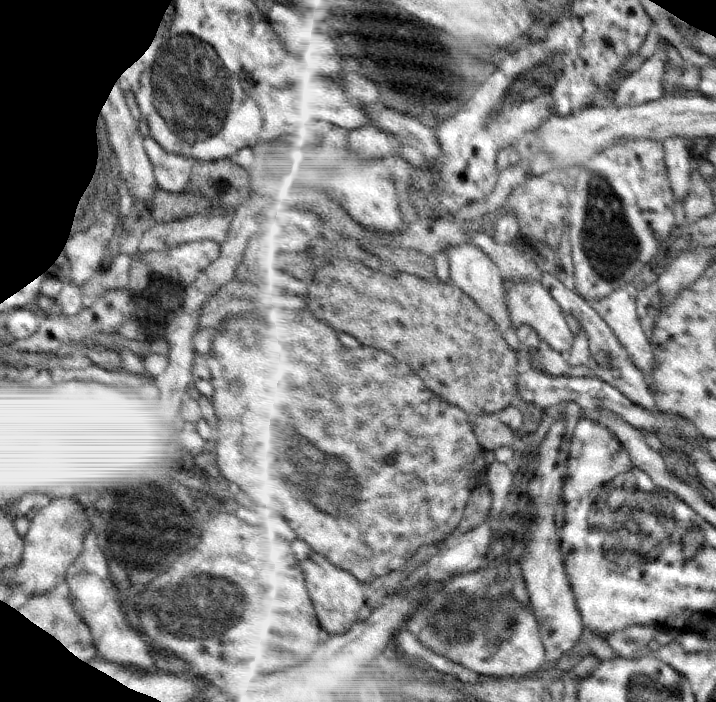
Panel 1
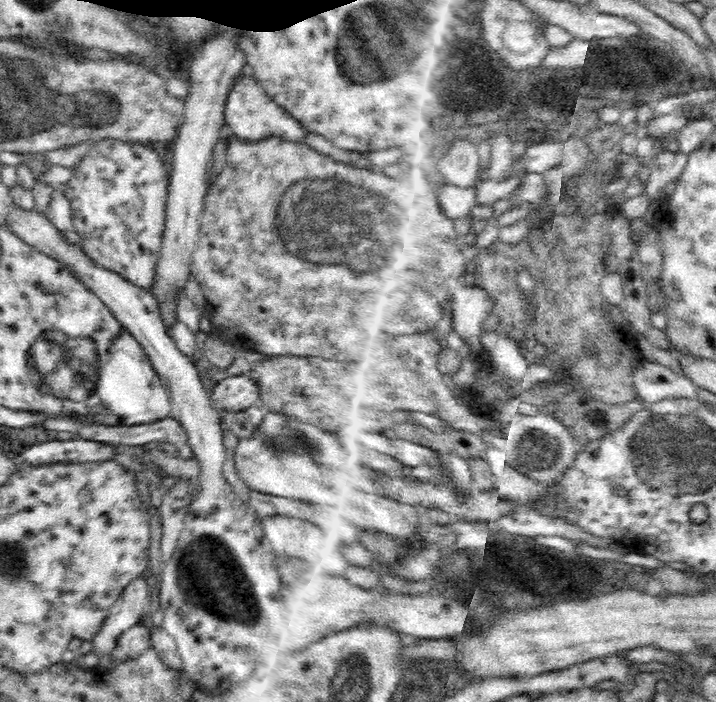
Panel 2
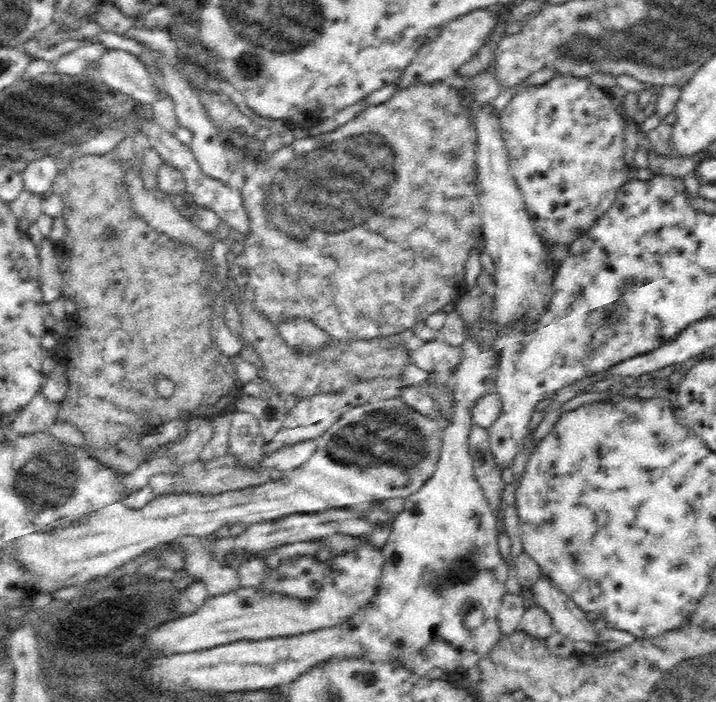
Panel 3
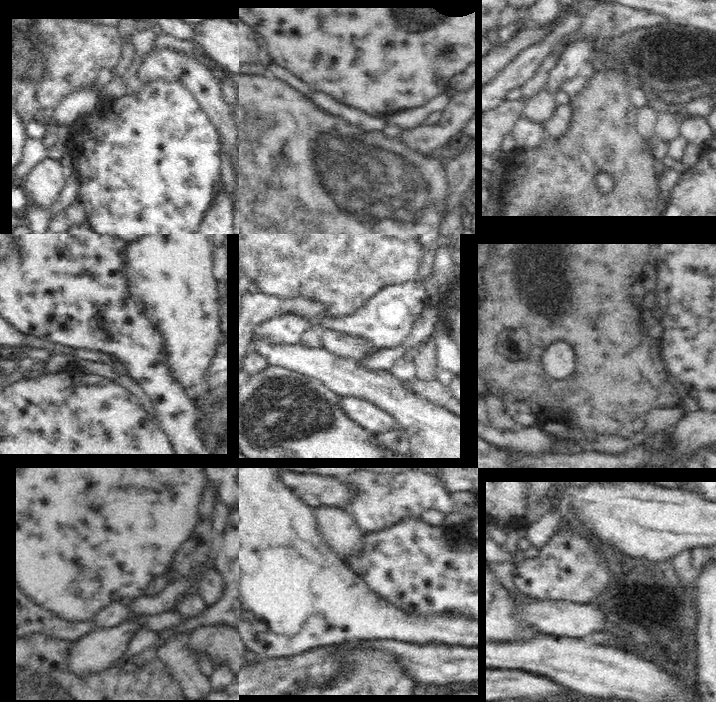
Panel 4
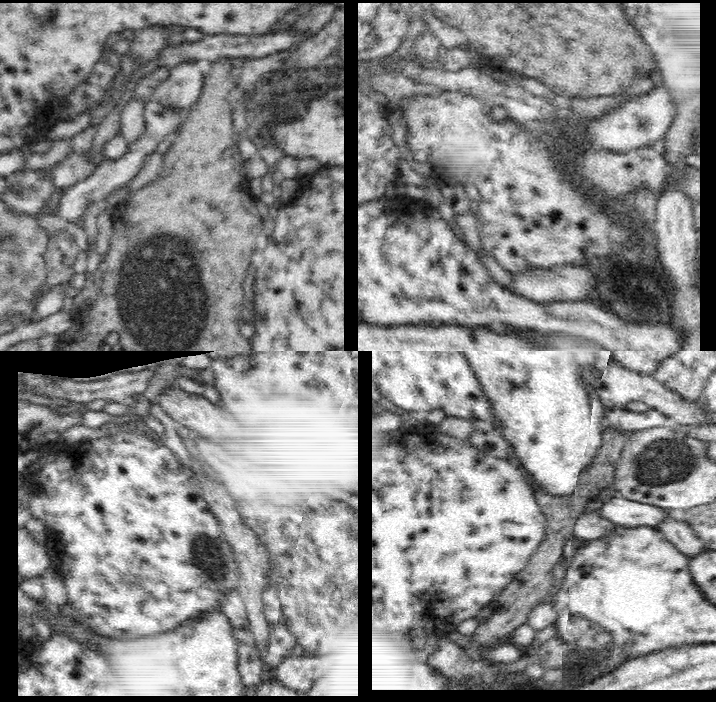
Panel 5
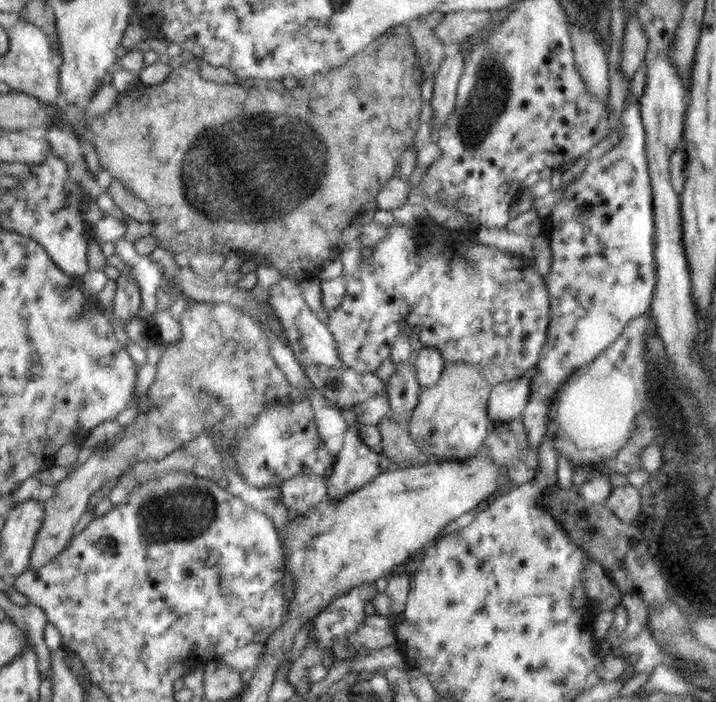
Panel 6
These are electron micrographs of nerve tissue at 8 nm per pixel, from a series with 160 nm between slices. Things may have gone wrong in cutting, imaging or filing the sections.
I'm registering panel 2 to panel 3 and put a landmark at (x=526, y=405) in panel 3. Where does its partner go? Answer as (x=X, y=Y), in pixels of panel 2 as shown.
(x=147, y=438)

